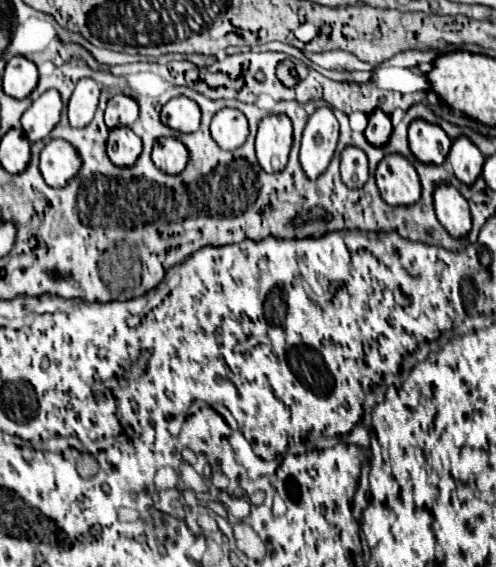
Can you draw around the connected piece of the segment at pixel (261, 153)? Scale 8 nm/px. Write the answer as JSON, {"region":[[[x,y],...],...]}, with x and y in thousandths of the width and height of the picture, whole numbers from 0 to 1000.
{"region":[[[542,201],[522,215],[514,265],[526,296],[542,307],[567,303],[579,289],[579,275],[591,250],[587,212],[575,201]]]}

